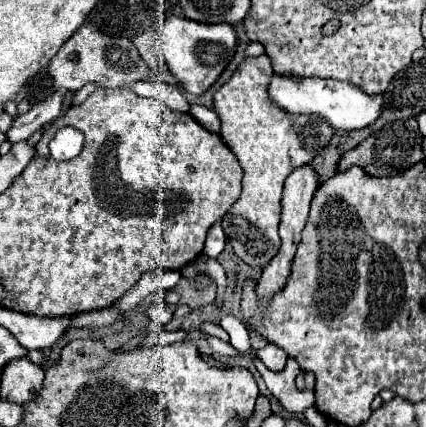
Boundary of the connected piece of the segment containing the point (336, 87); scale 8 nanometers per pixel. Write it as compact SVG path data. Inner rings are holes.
M273 76L269 84L269 96L277 102L283 110L293 114L315 114L327 120L337 130L361 130L371 126L385 108L385 94L365 94L359 86L341 80L317 80L317 78L285 78Z

